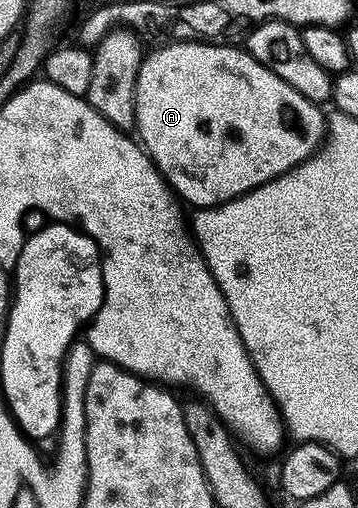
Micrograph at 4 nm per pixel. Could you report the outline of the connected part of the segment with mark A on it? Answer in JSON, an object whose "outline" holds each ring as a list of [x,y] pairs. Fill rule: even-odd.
{"outline":[[[178,40],[176,43],[170,44],[155,50],[154,53],[152,50],[141,64],[139,83],[137,84],[137,128],[135,133],[145,152],[153,158],[166,181],[172,185],[174,193],[186,206],[194,205],[194,210],[200,211],[231,203],[259,187],[287,175],[295,167],[299,167],[307,159],[314,157],[317,150],[324,145],[327,132],[326,110],[322,106],[311,103],[311,99],[299,95],[299,91],[295,91],[295,87],[283,83],[283,79],[279,79],[279,75],[267,71],[267,67],[263,67],[263,63],[256,61],[244,48],[232,49],[229,45],[223,45],[227,43],[206,43],[204,40]]]}

